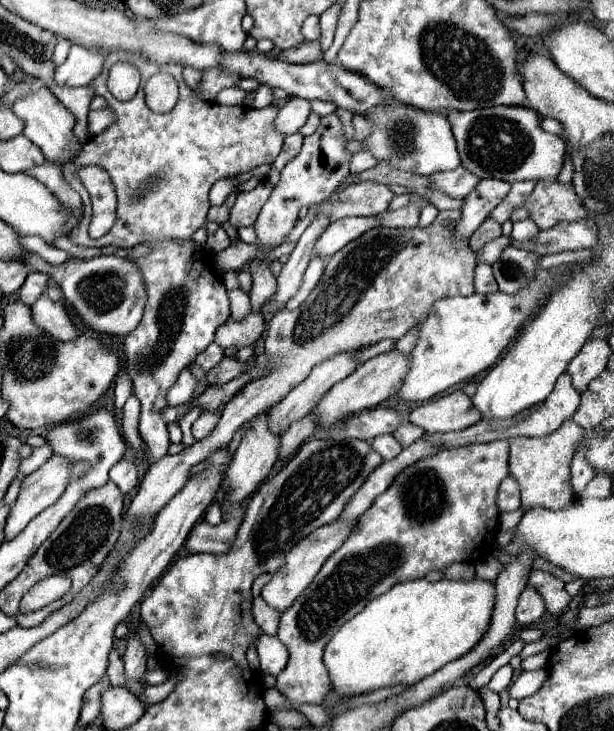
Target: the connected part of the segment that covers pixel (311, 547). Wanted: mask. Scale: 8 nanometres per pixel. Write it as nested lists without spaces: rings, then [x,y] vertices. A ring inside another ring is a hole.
[[[333,520],[331,524],[325,524],[321,528],[317,528],[315,532],[311,532],[309,536],[305,536],[287,556],[285,556],[285,566],[281,570],[277,570],[271,578],[271,582],[263,588],[261,596],[265,596],[265,602],[269,606],[273,606],[275,610],[287,610],[293,600],[311,584],[313,576],[319,572],[319,568],[323,566],[323,562],[343,544],[343,538],[347,538],[353,530],[355,530],[357,520],[351,520],[347,524],[343,524],[343,520]]]

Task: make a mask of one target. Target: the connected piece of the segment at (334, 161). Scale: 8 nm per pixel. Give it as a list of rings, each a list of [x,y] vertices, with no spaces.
[[[329,114],[329,116],[321,118],[317,132],[311,136],[305,136],[301,154],[283,168],[279,184],[273,188],[271,198],[265,202],[257,222],[253,224],[257,230],[257,236],[259,236],[259,244],[257,244],[259,248],[271,250],[271,248],[283,244],[285,236],[293,230],[293,226],[297,222],[299,208],[323,202],[349,176],[351,152],[345,150],[345,142],[347,140],[343,136],[341,120],[337,118],[337,114]]]

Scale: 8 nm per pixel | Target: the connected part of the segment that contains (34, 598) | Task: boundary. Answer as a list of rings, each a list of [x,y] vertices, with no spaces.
[[[51,576],[39,582],[21,602],[21,612],[29,612],[41,606],[47,606],[53,600],[59,600],[65,592],[69,592],[71,580],[67,576]]]

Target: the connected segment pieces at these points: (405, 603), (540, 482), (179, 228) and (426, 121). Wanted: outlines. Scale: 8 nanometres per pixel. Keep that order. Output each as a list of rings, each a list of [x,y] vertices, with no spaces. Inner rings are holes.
[[[425,578],[395,584],[389,592],[371,600],[355,618],[341,626],[325,646],[325,666],[329,670],[331,688],[341,698],[359,696],[395,684],[415,684],[421,678],[433,674],[445,664],[467,654],[487,632],[491,612],[495,604],[495,586],[485,580],[439,580],[429,582]]]
[[[567,418],[563,426],[543,438],[511,438],[511,458],[509,458],[509,468],[511,476],[521,486],[521,506],[523,510],[543,506],[551,510],[563,510],[571,506],[573,502],[573,488],[571,488],[571,478],[569,478],[569,464],[571,458],[579,446],[579,442],[585,436],[585,428],[575,424],[573,418]]]
[[[109,52],[105,56],[103,72],[91,82],[91,88],[117,112],[117,122],[91,138],[83,146],[83,152],[79,152],[73,162],[63,166],[65,180],[83,198],[83,220],[69,236],[75,244],[131,248],[147,240],[191,238],[193,232],[207,222],[207,212],[211,208],[209,190],[217,180],[275,162],[283,146],[283,136],[273,128],[273,120],[279,112],[277,106],[271,104],[257,110],[249,106],[243,108],[205,102],[183,82],[181,72],[183,64],[155,64],[135,52]],[[119,60],[135,64],[141,72],[139,92],[129,102],[119,102],[105,84],[109,68]],[[157,72],[169,72],[179,82],[179,100],[175,108],[165,114],[157,114],[145,104],[143,86]],[[83,166],[99,166],[107,170],[117,192],[117,220],[99,240],[87,236],[87,224],[91,222],[91,200],[87,200],[87,190],[77,176],[79,168]]]
[[[379,104],[367,114],[367,120],[373,122],[371,134],[363,140],[363,148],[371,152],[379,162],[389,162],[395,170],[411,172],[411,174],[433,174],[441,170],[453,170],[461,164],[455,136],[451,132],[451,124],[441,112],[417,110],[409,104]]]

